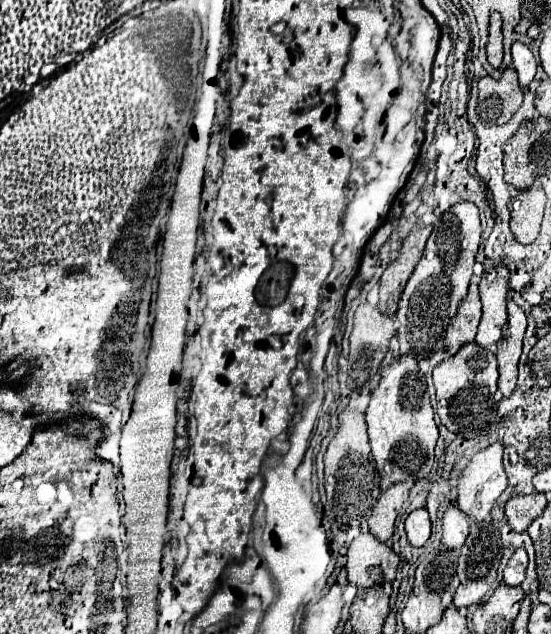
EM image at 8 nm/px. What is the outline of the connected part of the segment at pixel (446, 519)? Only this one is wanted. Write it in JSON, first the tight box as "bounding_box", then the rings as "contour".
{"bounding_box":[441,505,469,551],"contour":[[[451,505],[443,513],[441,525],[443,525],[443,545],[459,551],[469,535],[469,517],[465,517],[465,513],[461,513],[457,505]]]}

